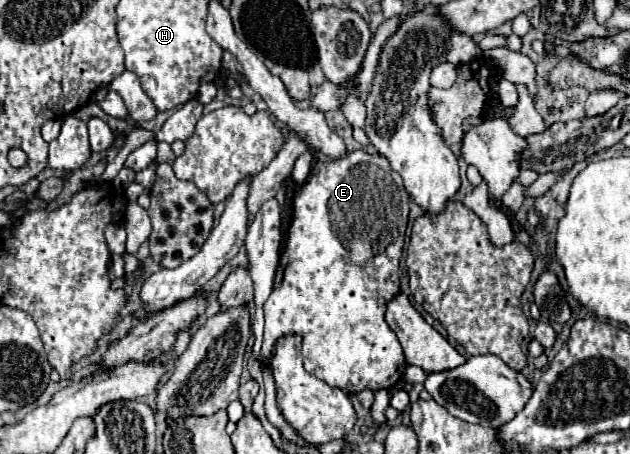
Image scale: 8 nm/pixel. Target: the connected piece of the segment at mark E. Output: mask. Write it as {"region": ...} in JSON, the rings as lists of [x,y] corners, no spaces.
{"region":[[[354,151],[348,153],[344,159],[336,159],[336,161],[328,161],[320,167],[318,173],[310,175],[306,179],[304,185],[298,187],[296,195],[294,195],[294,219],[290,223],[288,229],[288,241],[286,241],[286,249],[280,257],[280,265],[276,269],[276,279],[274,279],[274,291],[268,297],[266,305],[264,305],[264,313],[266,313],[266,329],[264,329],[264,341],[262,341],[262,361],[268,361],[272,357],[272,349],[274,343],[284,337],[284,335],[300,335],[302,337],[302,359],[304,359],[304,369],[312,375],[316,375],[318,379],[326,381],[332,387],[340,387],[346,393],[358,393],[360,389],[390,389],[394,383],[398,383],[404,375],[406,369],[406,361],[404,361],[404,353],[402,353],[402,345],[396,337],[396,333],[388,327],[388,323],[384,321],[384,311],[386,305],[392,297],[396,297],[400,293],[400,279],[398,279],[398,261],[402,255],[402,245],[404,245],[404,231],[406,231],[406,223],[408,223],[408,203],[410,197],[402,185],[402,177],[392,171],[392,167],[388,165],[386,157],[374,153],[366,153],[366,151]]]}

